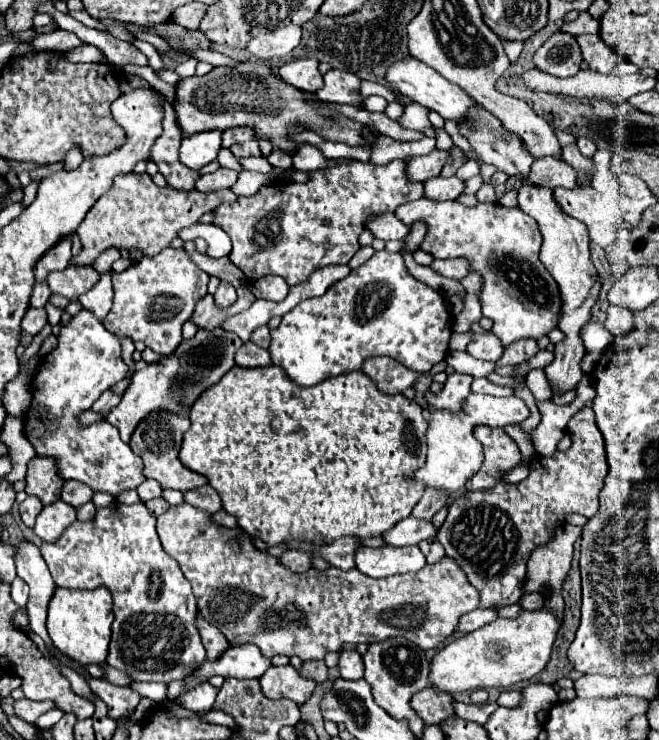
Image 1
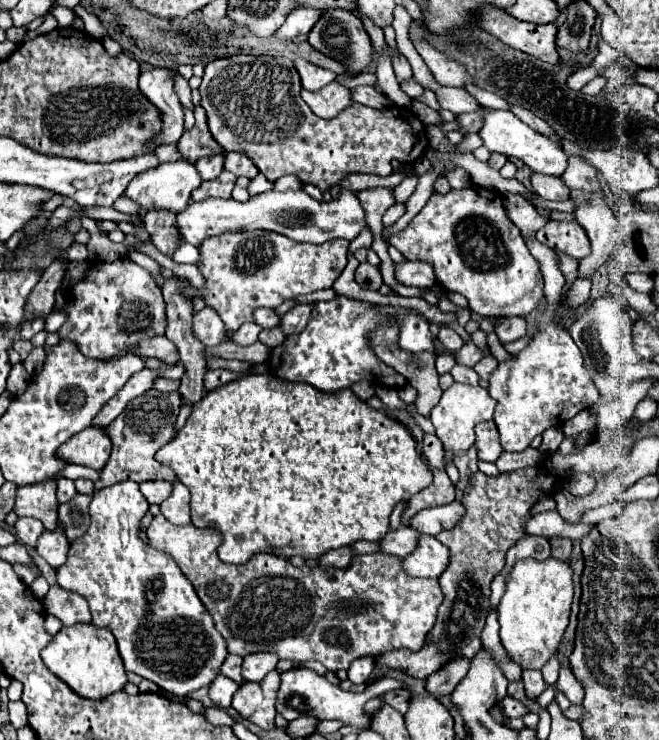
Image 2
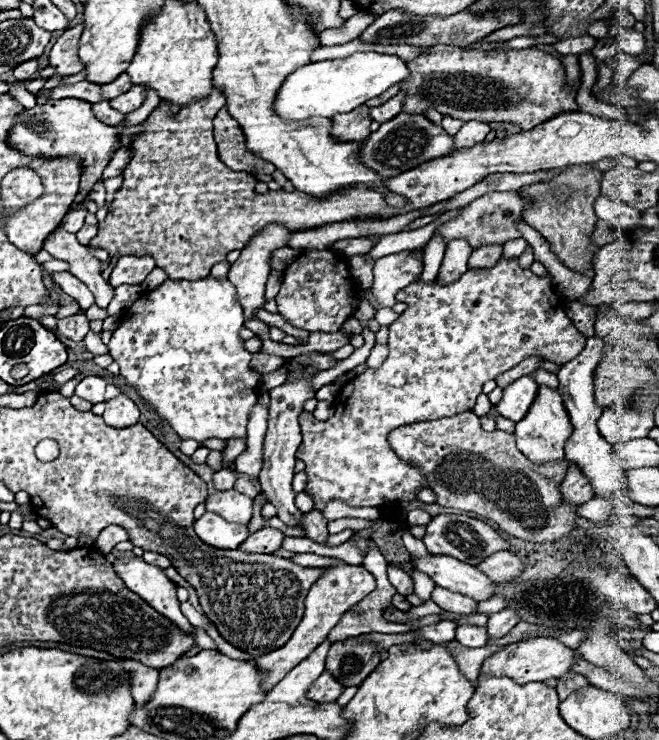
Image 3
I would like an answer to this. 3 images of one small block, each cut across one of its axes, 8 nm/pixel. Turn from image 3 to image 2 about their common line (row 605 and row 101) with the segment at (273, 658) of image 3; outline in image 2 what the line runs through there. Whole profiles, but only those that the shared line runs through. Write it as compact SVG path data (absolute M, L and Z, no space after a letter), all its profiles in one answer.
M330 82L316 92L302 90L302 98L308 102L312 112L318 114L320 118L334 118L334 116L338 116L338 112L342 112L354 104L352 90L338 82Z

